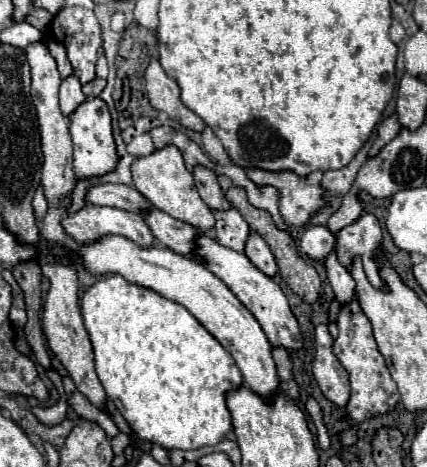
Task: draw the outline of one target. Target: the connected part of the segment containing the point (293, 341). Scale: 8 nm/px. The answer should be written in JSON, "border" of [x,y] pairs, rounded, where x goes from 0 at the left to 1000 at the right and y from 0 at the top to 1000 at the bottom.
{"border":[[[468,503],[459,512],[459,546],[468,555],[478,555],[478,567],[487,580],[496,580],[520,606],[534,610],[534,619],[571,649],[571,657],[600,679],[600,687],[614,696],[628,730],[642,743],[665,743],[674,752],[698,752],[712,739],[698,687],[674,653],[670,632],[660,627],[660,619],[628,593],[618,589],[604,572],[590,567],[590,559],[557,537],[539,537],[534,529],[520,529],[515,520],[496,516],[482,503]]]}

